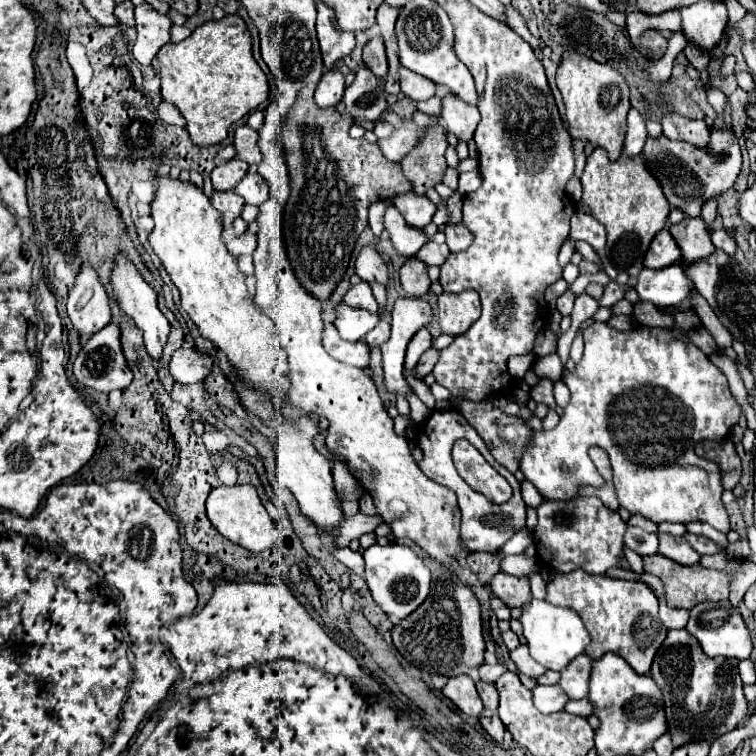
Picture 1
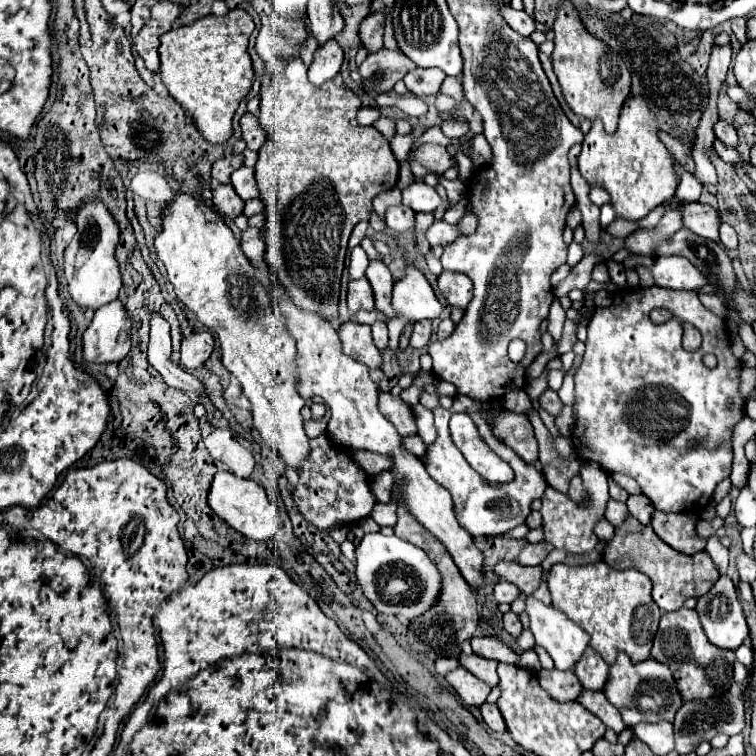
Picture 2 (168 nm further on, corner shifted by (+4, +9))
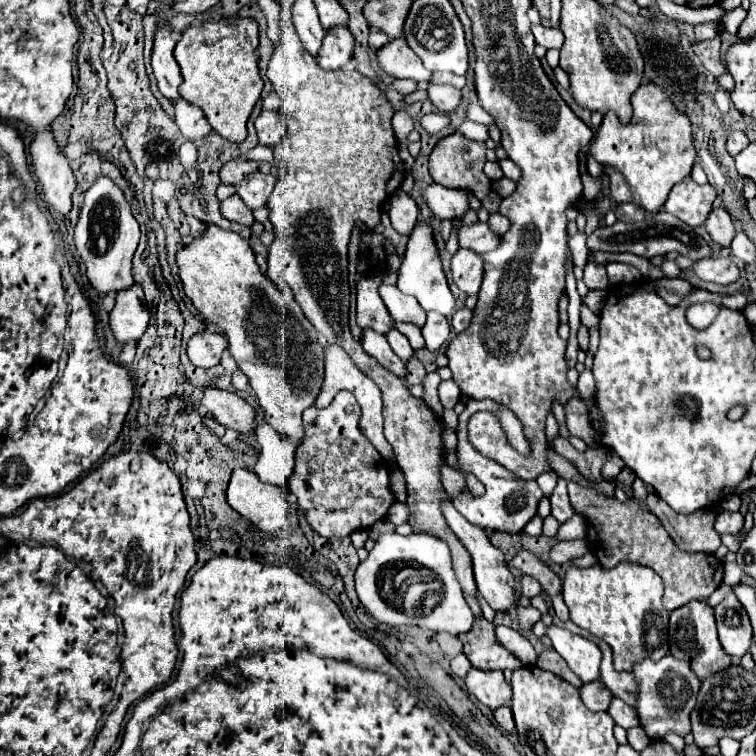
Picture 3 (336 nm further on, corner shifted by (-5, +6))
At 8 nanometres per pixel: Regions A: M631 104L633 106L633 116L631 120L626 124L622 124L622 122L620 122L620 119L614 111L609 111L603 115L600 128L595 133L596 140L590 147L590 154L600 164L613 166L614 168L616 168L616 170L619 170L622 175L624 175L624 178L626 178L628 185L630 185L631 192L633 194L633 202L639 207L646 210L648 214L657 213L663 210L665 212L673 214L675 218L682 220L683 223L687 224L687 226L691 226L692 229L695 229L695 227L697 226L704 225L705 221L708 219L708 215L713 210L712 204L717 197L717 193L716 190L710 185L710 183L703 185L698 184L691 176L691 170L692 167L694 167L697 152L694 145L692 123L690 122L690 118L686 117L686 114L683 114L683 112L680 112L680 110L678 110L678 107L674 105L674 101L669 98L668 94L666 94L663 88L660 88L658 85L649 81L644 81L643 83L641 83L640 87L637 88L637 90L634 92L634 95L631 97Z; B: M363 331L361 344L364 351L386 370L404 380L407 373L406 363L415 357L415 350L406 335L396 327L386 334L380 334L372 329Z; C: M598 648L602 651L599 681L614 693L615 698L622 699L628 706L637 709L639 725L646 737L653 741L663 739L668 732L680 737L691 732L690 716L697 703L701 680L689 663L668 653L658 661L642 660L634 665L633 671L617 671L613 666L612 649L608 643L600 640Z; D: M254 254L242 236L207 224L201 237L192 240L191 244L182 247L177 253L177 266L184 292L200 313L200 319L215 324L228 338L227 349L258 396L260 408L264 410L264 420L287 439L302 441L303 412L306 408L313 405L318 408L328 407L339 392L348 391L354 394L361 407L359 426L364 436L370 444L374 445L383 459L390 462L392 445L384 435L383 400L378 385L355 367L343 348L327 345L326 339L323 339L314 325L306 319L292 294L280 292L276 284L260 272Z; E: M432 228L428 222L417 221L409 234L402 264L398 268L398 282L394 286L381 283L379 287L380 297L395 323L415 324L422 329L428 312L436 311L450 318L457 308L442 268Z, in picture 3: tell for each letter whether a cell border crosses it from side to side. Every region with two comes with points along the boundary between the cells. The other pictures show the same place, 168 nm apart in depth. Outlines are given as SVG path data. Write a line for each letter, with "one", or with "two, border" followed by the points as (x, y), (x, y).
A: two, border (690, 175), (679, 180), (671, 188), (662, 209)
B: two, border (385, 334), (391, 349), (405, 363)
C: two, border (633, 671), (634, 679), (638, 684), (637, 708)
D: two, border (327, 345), (324, 348), (323, 381), (315, 399), (315, 404)
E: two, border (394, 285), (404, 294), (411, 295), (426, 313)

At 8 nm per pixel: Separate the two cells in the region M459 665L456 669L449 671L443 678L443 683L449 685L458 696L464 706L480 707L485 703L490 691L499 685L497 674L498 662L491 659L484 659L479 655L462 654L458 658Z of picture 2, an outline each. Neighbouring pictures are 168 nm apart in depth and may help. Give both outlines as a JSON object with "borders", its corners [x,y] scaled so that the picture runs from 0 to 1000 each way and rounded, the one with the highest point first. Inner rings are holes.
{"borders":[[[[611,865],[606,870],[607,878],[618,888],[622,888],[632,899],[644,905],[648,911],[660,906],[660,894],[657,892],[659,876],[649,872],[640,872],[634,866]]],[[[610,878],[594,888],[586,897],[586,903],[594,906],[606,921],[614,934],[635,935],[642,930],[648,914],[648,909],[632,899],[622,888],[614,885]]]]}

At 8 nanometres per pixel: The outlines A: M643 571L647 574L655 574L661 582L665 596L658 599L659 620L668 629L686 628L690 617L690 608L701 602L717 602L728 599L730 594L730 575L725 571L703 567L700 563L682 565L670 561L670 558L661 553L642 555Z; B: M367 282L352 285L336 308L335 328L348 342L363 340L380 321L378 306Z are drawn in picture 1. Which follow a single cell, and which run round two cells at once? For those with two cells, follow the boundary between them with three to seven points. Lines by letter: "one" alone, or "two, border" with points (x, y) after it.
A: two, border (663, 597), (670, 607), (689, 610)
B: two, border (342, 301), (351, 307), (362, 308), (376, 315)

